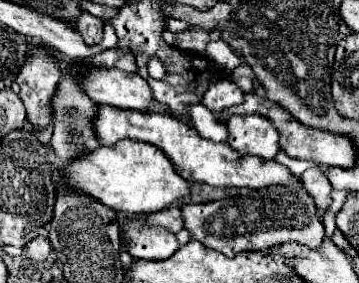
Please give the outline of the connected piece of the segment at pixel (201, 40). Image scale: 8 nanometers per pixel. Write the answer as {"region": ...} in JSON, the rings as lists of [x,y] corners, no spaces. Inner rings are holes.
{"region":[[[190,27],[186,31],[176,33],[174,47],[176,49],[182,49],[182,51],[190,51],[190,53],[204,55],[208,41],[210,41],[210,31],[200,29],[200,27]]]}

